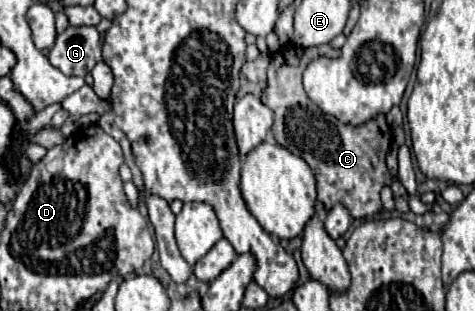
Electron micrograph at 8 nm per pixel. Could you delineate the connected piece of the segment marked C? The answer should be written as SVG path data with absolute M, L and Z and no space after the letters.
M320 45L316 49L280 49L270 59L268 87L262 91L262 103L274 113L272 135L276 143L304 159L314 171L318 181L318 201L322 201L328 211L340 203L354 219L366 219L380 213L380 191L386 185L392 185L392 177L386 167L386 153L392 143L392 131L384 117L378 117L376 121L360 127L342 125L336 121L336 117L326 115L316 105L312 105L312 101L308 101L308 95L302 87L302 73L310 61L322 55L340 57L340 51L330 49L330 45Z

